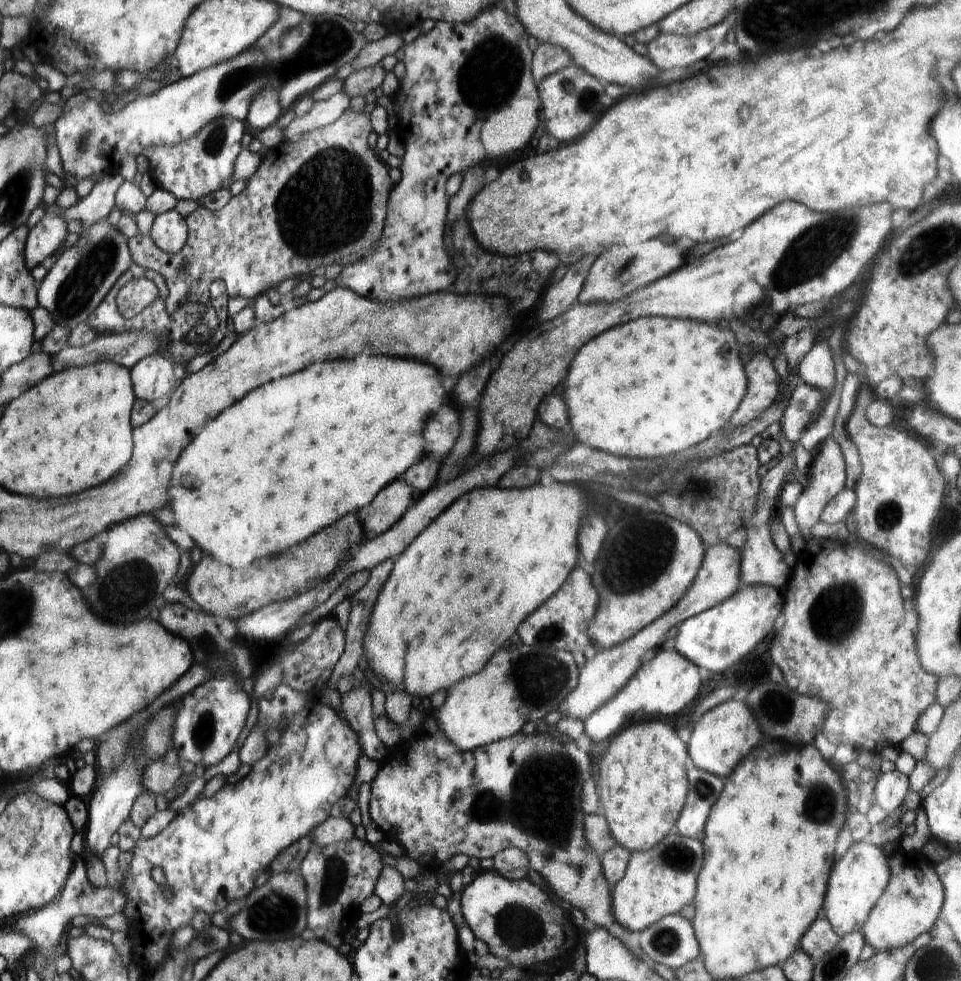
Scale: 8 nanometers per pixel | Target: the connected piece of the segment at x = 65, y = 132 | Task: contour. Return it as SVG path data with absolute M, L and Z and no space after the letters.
M304 15L300 26L292 30L284 38L284 42L278 48L256 48L246 50L236 58L221 62L220 64L205 68L192 76L181 77L180 80L160 86L154 94L144 94L136 100L130 101L120 112L110 113L84 93L76 93L67 101L62 102L62 112L55 121L53 133L58 147L58 154L62 161L64 173L81 182L91 178L94 184L100 178L108 178L108 175L120 175L120 170L128 166L128 158L144 156L144 150L150 146L172 146L180 142L188 142L187 138L194 138L196 134L214 122L216 118L234 118L240 122L246 121L249 104L264 90L272 88L278 92L278 100L283 113L289 111L296 99L303 94L311 93L322 83L332 79L332 76L342 68L344 64L353 62L358 53L366 46L364 34L354 29L355 23L340 15Z

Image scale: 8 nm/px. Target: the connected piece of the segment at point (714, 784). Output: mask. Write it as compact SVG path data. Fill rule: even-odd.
M696 766L688 768L688 798L675 824L675 831L688 838L701 838L708 812L722 792L723 779Z

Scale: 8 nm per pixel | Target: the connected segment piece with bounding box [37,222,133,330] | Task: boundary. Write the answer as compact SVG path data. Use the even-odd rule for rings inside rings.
M98 222L88 226L74 246L63 250L55 264L37 287L39 306L50 313L56 325L73 329L87 320L116 280L130 268L133 262L128 249L128 239L116 225Z

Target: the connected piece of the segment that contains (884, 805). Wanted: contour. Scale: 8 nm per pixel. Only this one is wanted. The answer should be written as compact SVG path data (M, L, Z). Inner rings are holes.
M894 769L888 773L881 773L875 784L875 801L873 802L871 809L865 814L868 824L874 826L874 824L878 824L878 822L881 822L887 816L896 812L896 810L900 808L900 805L906 800L909 791L909 776L904 775L902 772L898 771L898 769Z

